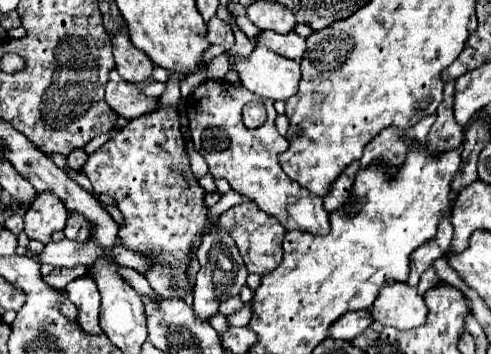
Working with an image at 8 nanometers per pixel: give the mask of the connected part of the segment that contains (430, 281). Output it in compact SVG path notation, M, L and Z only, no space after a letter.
M429 267L429 269L421 275L421 281L419 281L417 289L419 289L419 293L421 293L421 295L425 295L425 293L427 293L427 287L431 287L431 285L439 285L439 283L441 283L441 279L437 277L435 269L433 269L433 267Z

